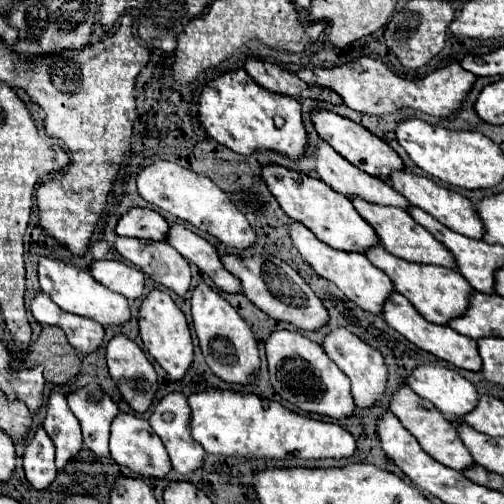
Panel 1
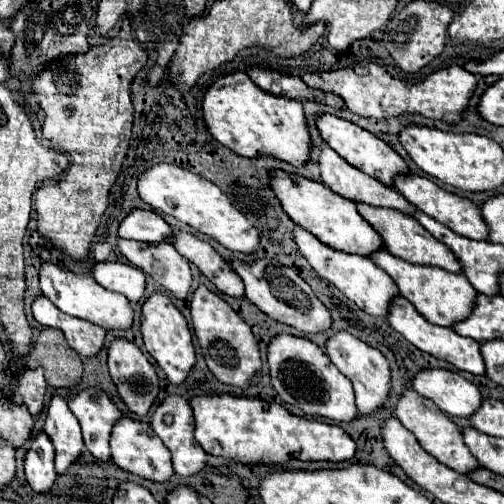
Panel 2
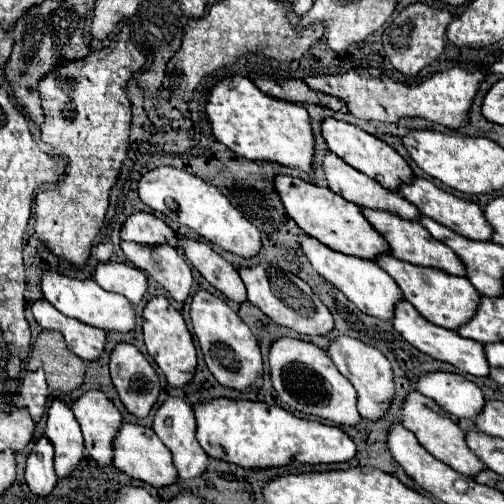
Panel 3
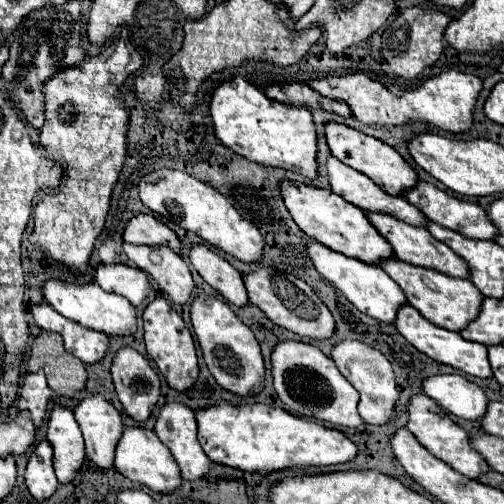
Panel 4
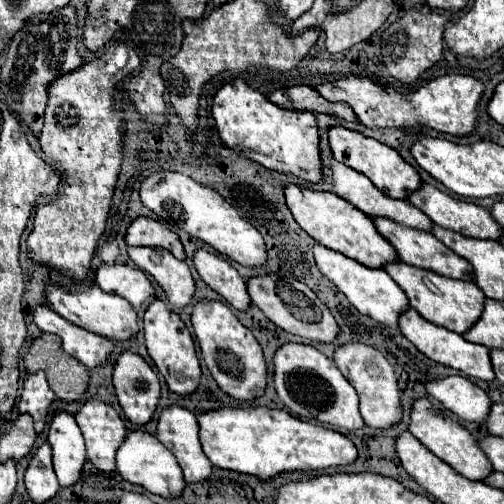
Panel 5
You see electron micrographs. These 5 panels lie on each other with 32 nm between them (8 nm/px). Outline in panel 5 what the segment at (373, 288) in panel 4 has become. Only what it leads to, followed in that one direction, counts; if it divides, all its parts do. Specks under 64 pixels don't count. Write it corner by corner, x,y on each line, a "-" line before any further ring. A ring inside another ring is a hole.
322,244
312,246
312,254
316,260
316,266
320,268
320,272
334,282
334,286
350,300
350,304
356,306
358,312
378,320
384,326
396,326
398,324
398,316
404,308
408,308
408,298
402,292
402,288
386,274
384,268
368,268
340,252
334,252

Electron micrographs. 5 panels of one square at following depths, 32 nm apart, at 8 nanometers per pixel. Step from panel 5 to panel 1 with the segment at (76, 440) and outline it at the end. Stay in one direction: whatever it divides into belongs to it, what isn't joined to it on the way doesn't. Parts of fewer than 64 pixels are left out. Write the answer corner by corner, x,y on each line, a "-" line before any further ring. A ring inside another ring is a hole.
50,392
46,406
44,430
56,446
56,468
62,470
66,462
82,448
82,432
76,416
68,408
66,396
60,392

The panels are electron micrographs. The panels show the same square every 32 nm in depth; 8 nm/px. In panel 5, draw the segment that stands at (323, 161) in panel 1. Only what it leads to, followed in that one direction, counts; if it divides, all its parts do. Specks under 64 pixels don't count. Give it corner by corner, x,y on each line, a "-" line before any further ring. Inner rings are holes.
332,158
330,164
332,170
332,184
334,184
334,194
338,194
340,198
348,200
350,204
354,204
358,210
362,210
368,216
384,216
384,218
392,218
404,226
410,228
418,228
418,230
430,230
432,228
432,220
428,220
428,216
424,216
424,212
420,212
416,206
412,206
408,200
396,200
386,196
380,188
376,188
364,174
354,172
352,168
348,168
346,164
338,162

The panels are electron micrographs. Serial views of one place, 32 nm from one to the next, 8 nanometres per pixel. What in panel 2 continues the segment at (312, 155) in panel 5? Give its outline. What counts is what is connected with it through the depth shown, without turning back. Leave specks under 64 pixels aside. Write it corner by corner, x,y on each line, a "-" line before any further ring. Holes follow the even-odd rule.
246,72
226,74
210,84
202,98
202,114
212,138
240,156
254,158
258,154
272,154
294,166
308,160
310,134
302,102
260,90

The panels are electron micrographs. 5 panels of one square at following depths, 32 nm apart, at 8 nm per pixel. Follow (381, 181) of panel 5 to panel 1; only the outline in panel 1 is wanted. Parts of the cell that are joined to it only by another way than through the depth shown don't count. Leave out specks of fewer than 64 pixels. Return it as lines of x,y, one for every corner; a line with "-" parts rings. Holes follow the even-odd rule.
314,108
312,114
310,114
310,118
312,118
312,124
314,124
318,136
322,140
326,140
340,156
344,156
348,162
352,162
360,170
364,170
364,172
368,172
372,176
378,176
382,180
388,180
388,176
390,176
392,170
402,168
400,156
384,140
380,140
378,136
374,136
364,126
352,122
350,118
340,116
336,112
330,112
330,110
322,110
322,108

